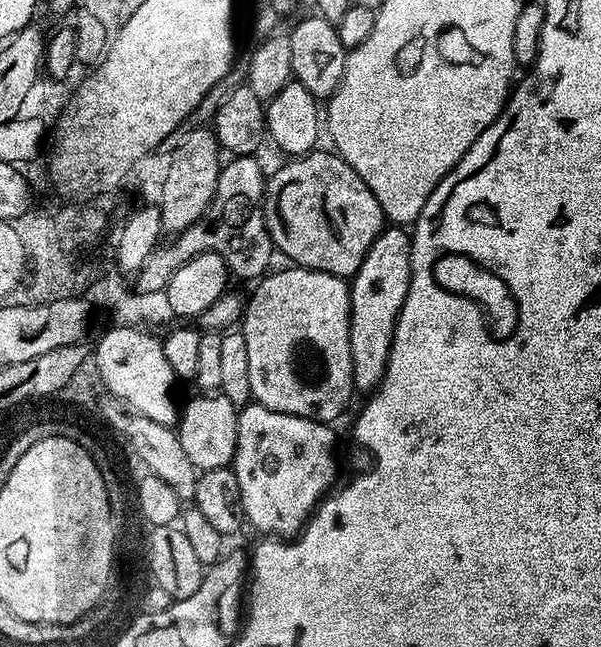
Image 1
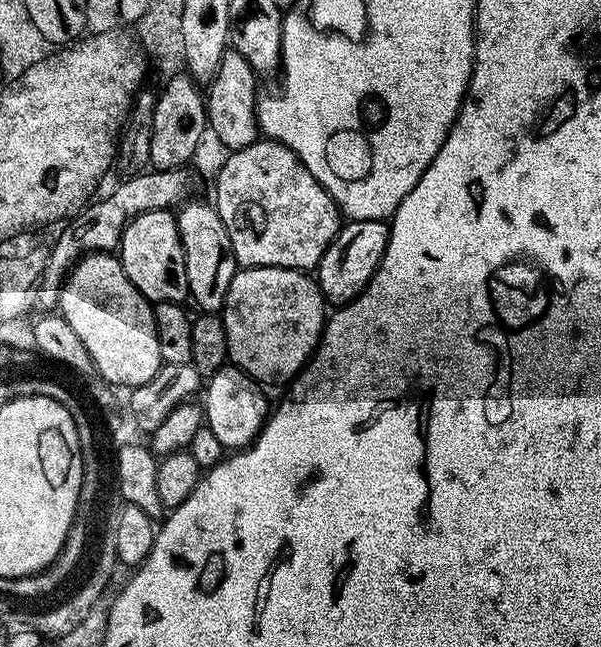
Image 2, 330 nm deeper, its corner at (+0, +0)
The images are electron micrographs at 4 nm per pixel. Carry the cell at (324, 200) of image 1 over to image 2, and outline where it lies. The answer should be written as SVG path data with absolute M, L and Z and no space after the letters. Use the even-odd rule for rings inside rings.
M258 138L250 146L229 151L214 183L214 207L230 234L240 268L315 269L342 227L332 195L279 140Z

